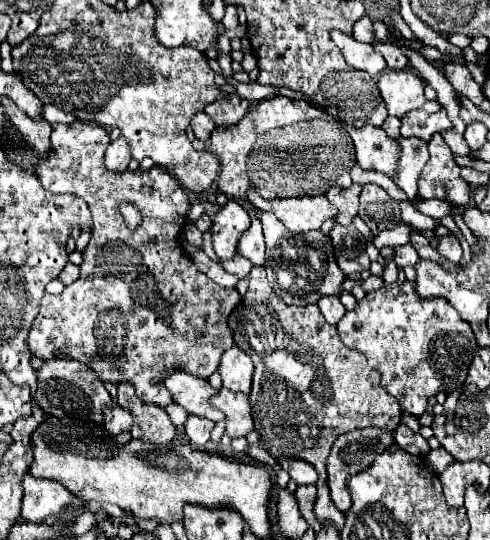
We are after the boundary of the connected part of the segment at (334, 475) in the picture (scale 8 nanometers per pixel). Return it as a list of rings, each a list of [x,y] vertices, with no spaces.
[[[354,430],[350,434],[338,436],[338,440],[334,442],[334,446],[330,450],[326,470],[328,470],[330,498],[340,512],[350,510],[350,506],[352,506],[346,480],[352,474],[358,474],[358,472],[366,470],[366,466],[370,466],[370,462],[374,462],[374,458],[378,456],[378,450],[382,450],[382,446],[390,446],[390,442],[394,442],[394,438],[392,438],[392,432],[388,432],[388,430]]]

